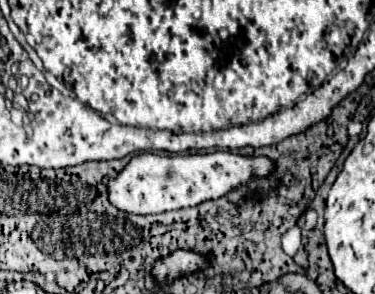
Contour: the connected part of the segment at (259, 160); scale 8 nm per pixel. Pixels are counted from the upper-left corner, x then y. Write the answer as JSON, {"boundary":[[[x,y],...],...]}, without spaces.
{"boundary":[[[232,152],[210,154],[152,154],[134,156],[116,176],[106,176],[102,182],[108,188],[108,200],[114,208],[126,214],[162,214],[168,210],[198,206],[206,200],[216,200],[228,192],[246,186],[258,176],[270,176],[276,164],[268,156],[242,156]]]}

